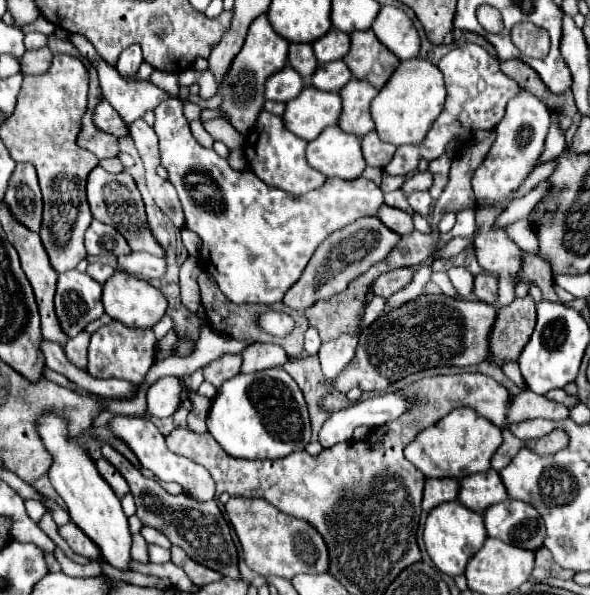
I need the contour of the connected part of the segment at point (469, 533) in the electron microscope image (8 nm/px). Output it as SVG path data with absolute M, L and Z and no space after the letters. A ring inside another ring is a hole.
M445 502L433 508L427 516L425 530L423 530L427 554L431 556L433 564L447 576L463 574L469 558L483 546L485 538L487 532L483 526L483 516L473 510L467 510L465 506L461 506L461 502Z

